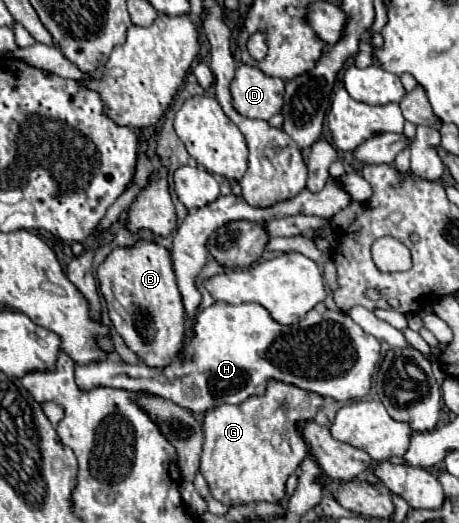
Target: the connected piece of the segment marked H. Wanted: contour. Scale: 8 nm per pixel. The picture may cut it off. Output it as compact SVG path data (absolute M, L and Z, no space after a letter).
M216 303L208 309L202 309L196 315L194 325L194 337L185 345L188 351L186 361L170 363L166 369L154 369L150 365L130 365L120 359L118 353L114 357L106 357L102 361L90 363L90 365L78 365L76 367L76 385L82 391L90 391L96 387L118 387L118 389L130 389L130 391L148 391L154 395L160 395L164 399L174 401L176 405L200 415L206 413L212 407L218 407L222 403L240 405L252 395L266 393L266 385L270 379L296 385L300 389L318 393L320 397L330 397L334 401L350 401L360 399L370 391L372 375L376 371L376 363L380 359L380 343L376 337L362 331L346 313L342 311L324 311L318 313L312 309L306 319L294 323L294 325L278 325L266 309L258 303L240 303L240 305L226 305Z

